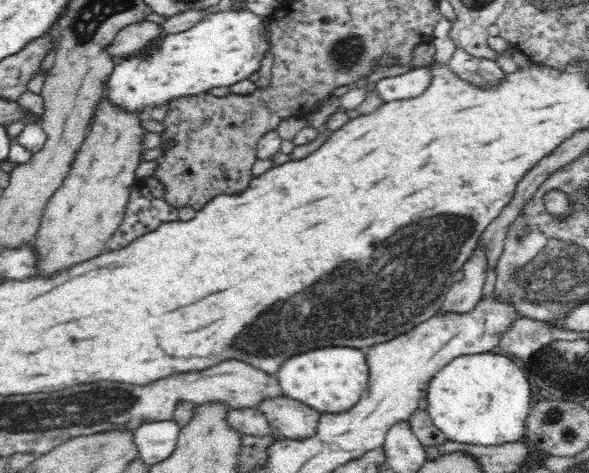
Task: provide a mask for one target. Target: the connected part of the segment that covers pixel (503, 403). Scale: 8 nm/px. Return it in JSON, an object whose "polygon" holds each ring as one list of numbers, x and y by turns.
{"polygon":[[506,354,459,356,445,364,430,380,427,414,448,440,492,447,516,443,526,434,532,388,526,374]]}

